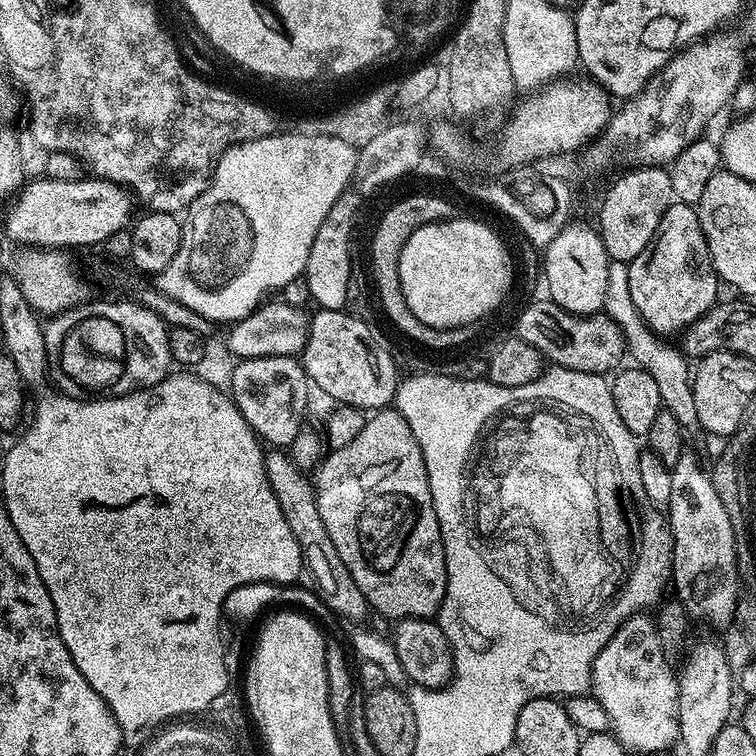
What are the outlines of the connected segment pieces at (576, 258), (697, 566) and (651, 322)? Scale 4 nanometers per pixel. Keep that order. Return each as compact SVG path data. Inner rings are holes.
M569 223L543 251L542 256L542 273L550 284L552 303L575 316L594 316L603 309L610 273L609 259L606 246L595 227Z
M686 448L678 458L677 465L671 470L673 493L670 494L670 506L666 513L666 524L672 536L672 553L670 580L676 592L675 597L683 602L683 606L693 618L710 620L716 626L729 626L736 614L736 603L740 599L738 593L738 576L740 569L735 556L735 540L732 523L724 504L719 499L707 471L702 470L691 449Z
M673 202L666 210L666 214L662 214L662 222L658 226L656 231L656 237L650 242L650 246L646 246L646 250L642 250L642 254L638 254L638 258L634 258L632 263L628 265L629 270L629 284L631 297L634 300L634 306L637 307L638 314L641 315L645 323L648 324L649 330L655 332L660 338L670 338L666 336L672 336L683 333L690 325L698 318L702 318L709 310L712 309L713 304L717 303L718 296L716 291L722 288L721 281L718 279L714 266L712 265L712 259L710 258L710 246L706 242L706 234L702 234L702 222L698 222L698 214L695 207L690 204L683 204L679 202Z

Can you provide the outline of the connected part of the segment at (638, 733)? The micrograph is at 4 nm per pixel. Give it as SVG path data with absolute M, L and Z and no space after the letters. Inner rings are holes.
M637 614L626 617L617 632L602 646L592 663L592 687L602 711L608 715L610 731L624 743L625 749L636 752L664 752L680 739L680 715L678 714L679 679L671 668L670 657L662 647L660 631L651 615Z

